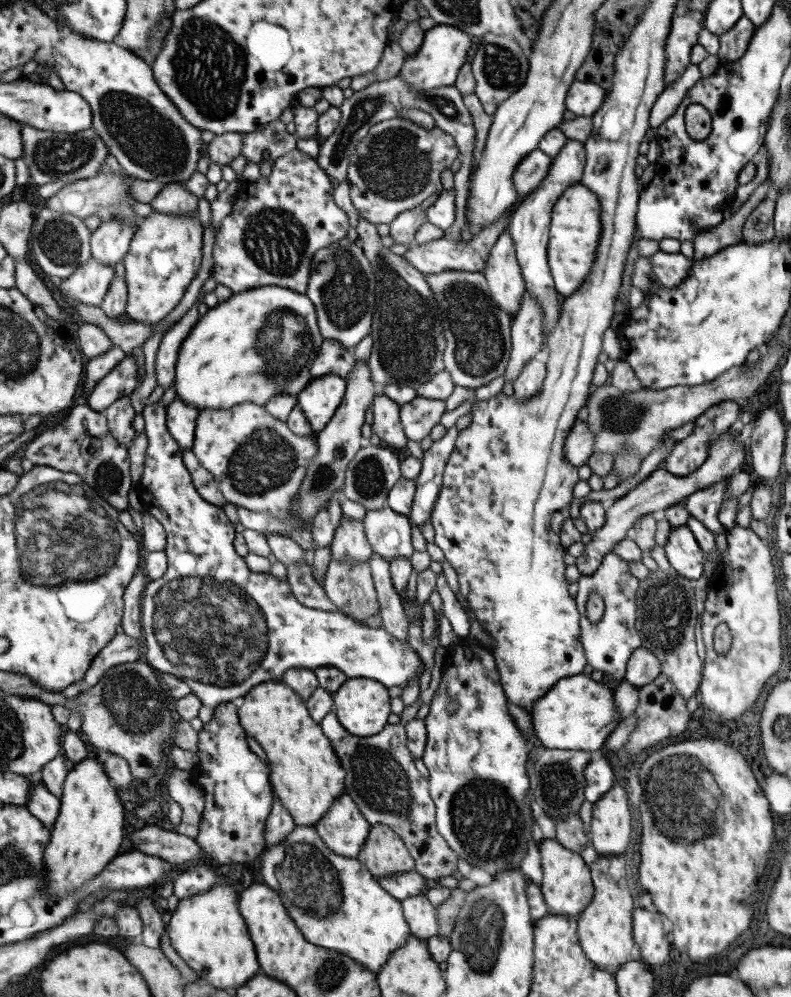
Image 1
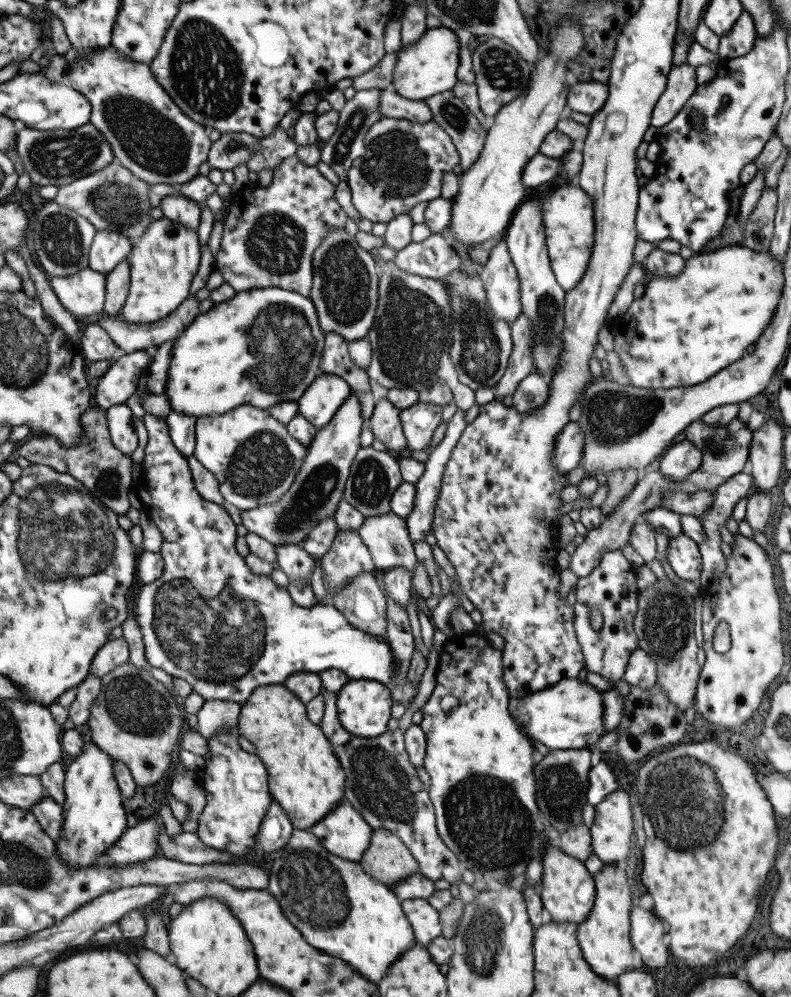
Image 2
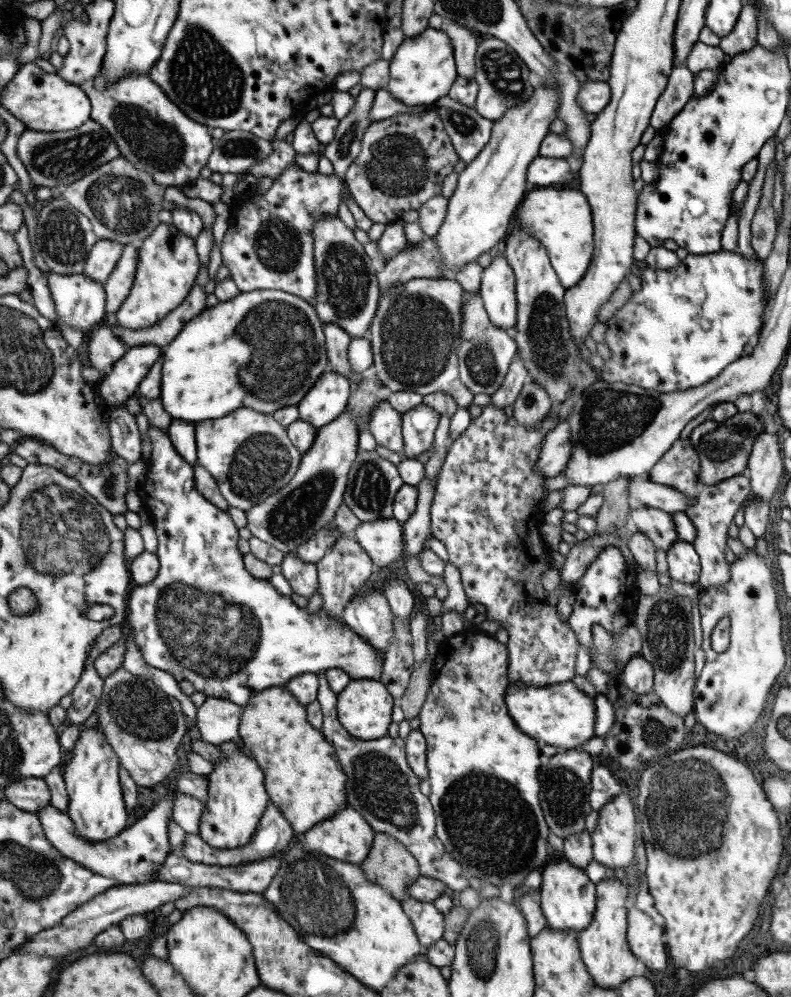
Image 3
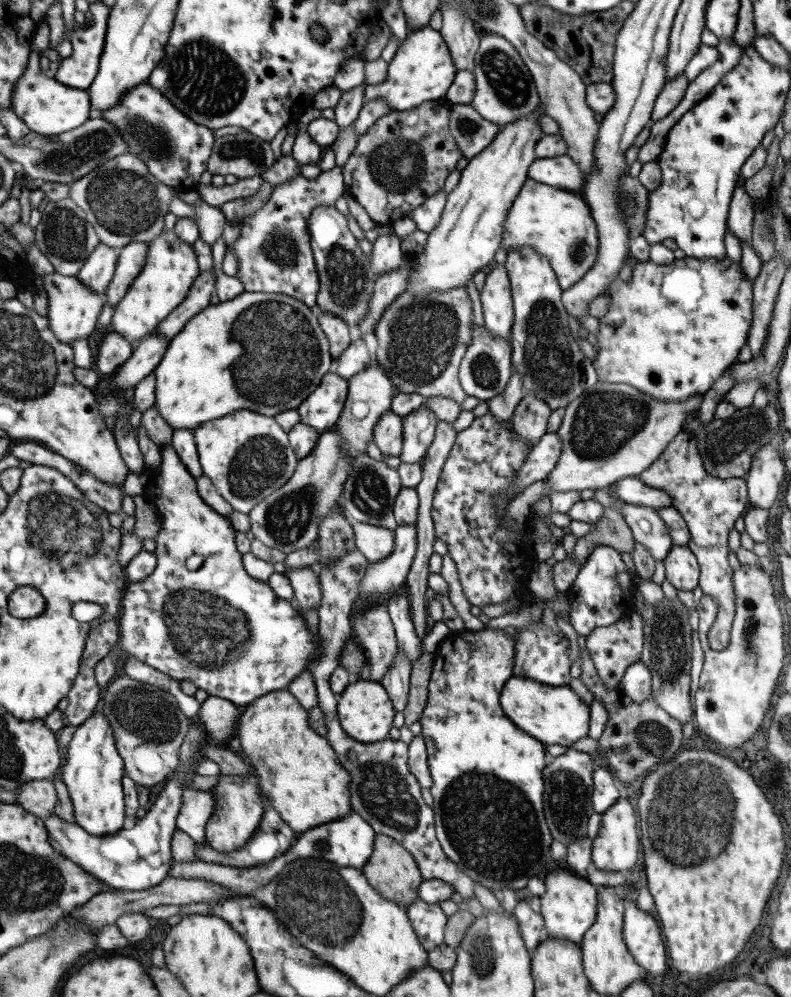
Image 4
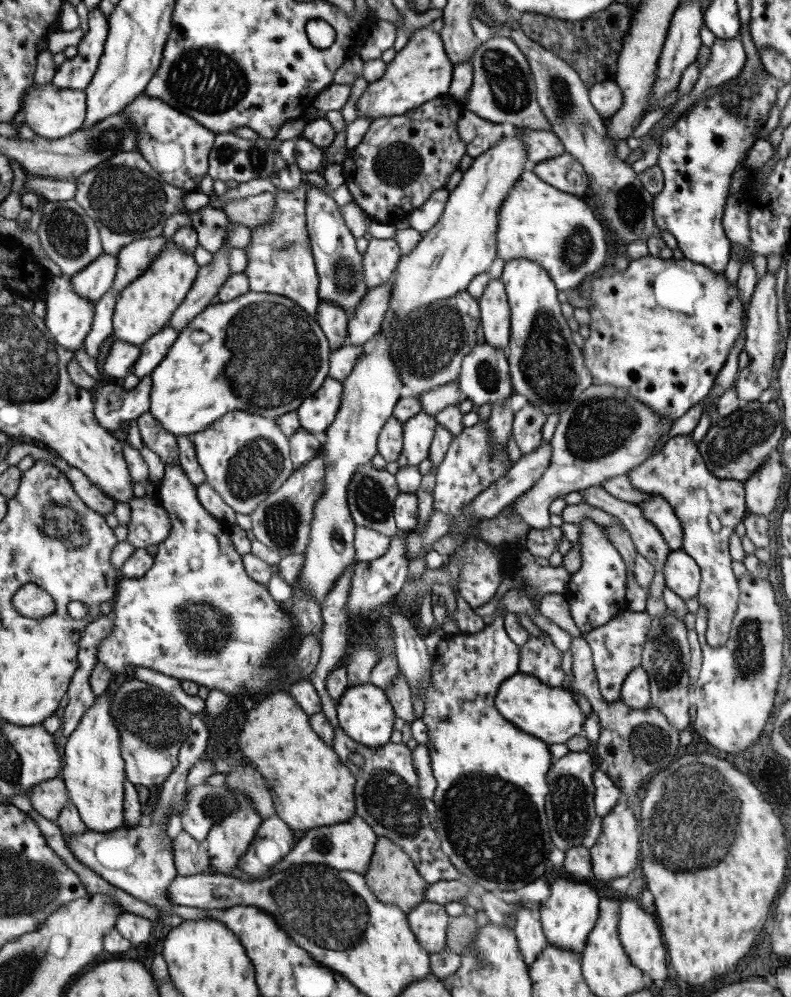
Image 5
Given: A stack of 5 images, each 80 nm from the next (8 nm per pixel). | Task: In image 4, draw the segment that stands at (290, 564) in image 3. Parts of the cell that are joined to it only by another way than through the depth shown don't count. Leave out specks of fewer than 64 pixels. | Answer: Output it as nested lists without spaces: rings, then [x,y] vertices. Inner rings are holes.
[[[312,566],[285,569],[283,574],[291,584],[293,589],[291,601],[299,614],[320,605],[320,587]]]

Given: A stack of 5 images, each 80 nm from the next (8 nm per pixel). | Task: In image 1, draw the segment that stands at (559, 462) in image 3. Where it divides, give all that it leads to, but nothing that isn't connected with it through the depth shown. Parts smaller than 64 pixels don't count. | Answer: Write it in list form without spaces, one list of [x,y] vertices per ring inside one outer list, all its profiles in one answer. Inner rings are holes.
[[[577,421],[571,427],[564,440],[564,458],[571,466],[579,467],[586,464],[592,454],[594,434],[589,430],[585,421]]]

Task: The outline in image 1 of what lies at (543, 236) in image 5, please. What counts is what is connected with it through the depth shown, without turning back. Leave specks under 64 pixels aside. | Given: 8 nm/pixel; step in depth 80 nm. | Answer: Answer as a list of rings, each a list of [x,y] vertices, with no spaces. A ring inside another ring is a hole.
[[[581,183],[568,186],[553,204],[549,218],[546,259],[554,287],[563,297],[571,296],[591,272],[601,235],[599,216],[600,204],[597,195]]]

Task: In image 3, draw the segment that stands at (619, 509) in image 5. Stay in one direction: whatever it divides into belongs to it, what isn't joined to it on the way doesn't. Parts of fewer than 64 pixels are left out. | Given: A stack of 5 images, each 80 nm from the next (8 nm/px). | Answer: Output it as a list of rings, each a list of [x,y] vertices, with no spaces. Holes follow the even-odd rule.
[[[643,506],[629,507],[629,515],[637,531],[645,533],[656,550],[665,551],[677,539],[672,515],[659,509]]]

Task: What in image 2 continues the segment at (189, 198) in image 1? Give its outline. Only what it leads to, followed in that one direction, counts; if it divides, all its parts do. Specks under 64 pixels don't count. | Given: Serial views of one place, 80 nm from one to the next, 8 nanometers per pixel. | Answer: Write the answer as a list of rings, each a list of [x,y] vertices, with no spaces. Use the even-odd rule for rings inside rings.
[[[177,192],[162,196],[158,206],[164,218],[171,220],[173,224],[179,224],[197,232],[200,222],[198,203]]]

